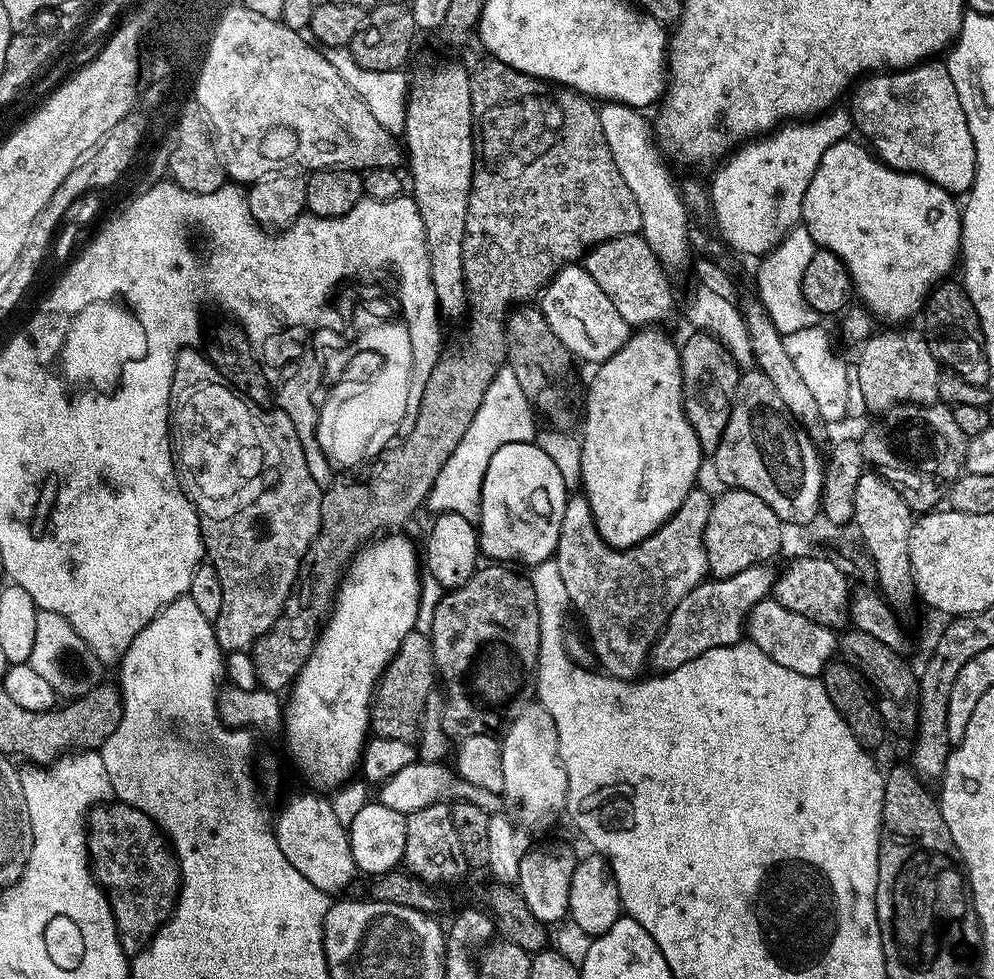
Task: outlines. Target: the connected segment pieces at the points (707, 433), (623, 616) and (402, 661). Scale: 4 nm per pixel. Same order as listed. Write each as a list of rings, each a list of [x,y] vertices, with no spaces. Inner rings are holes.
[[[693,331],[691,335],[679,345],[684,413],[690,426],[694,426],[701,453],[712,454],[726,430],[742,368],[734,362],[734,358],[730,358],[730,350],[726,350],[718,338],[708,332]]]
[[[697,486],[693,488],[690,494],[686,494],[686,502],[682,502],[682,506],[678,506],[675,514],[666,521],[661,528],[654,534],[650,534],[650,538],[646,538],[642,542],[638,542],[629,548],[611,548],[605,540],[600,537],[598,530],[594,526],[594,518],[590,510],[590,502],[582,494],[569,495],[566,502],[566,510],[562,514],[562,526],[558,534],[558,546],[554,553],[554,559],[558,566],[558,574],[562,574],[562,583],[566,586],[566,594],[568,595],[569,605],[574,609],[578,615],[584,619],[586,624],[586,636],[590,641],[592,651],[596,653],[599,660],[599,667],[603,669],[607,675],[614,677],[615,680],[627,680],[629,682],[635,681],[641,675],[644,664],[649,663],[652,655],[652,648],[656,644],[656,640],[663,632],[666,622],[670,618],[670,614],[674,614],[674,610],[678,606],[678,602],[682,602],[686,598],[686,594],[690,594],[690,590],[694,590],[701,584],[701,582],[709,575],[708,559],[706,558],[706,550],[704,549],[704,531],[706,530],[706,518],[710,518],[710,510],[712,509],[713,497],[707,496],[702,490],[703,487]]]
[[[411,632],[402,638],[402,646],[380,675],[376,695],[372,697],[371,731],[382,738],[412,740],[420,730],[420,715],[424,713],[426,698],[438,684],[432,641],[423,632]]]

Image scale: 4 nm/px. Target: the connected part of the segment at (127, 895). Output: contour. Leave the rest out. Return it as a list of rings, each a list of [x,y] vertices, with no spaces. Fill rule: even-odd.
[[[108,802],[103,806],[93,807],[86,821],[86,835],[90,871],[108,897],[122,950],[130,958],[137,956],[147,948],[156,931],[168,923],[168,918],[176,907],[176,897],[180,895],[180,865],[176,853],[172,851],[167,836],[160,831],[159,824],[145,812],[129,804]]]

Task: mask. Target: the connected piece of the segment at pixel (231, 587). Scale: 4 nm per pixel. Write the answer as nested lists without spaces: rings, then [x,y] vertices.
[[[196,346],[183,348],[176,355],[176,369],[172,379],[172,395],[175,397],[175,408],[170,418],[172,451],[176,461],[176,475],[180,478],[180,486],[187,494],[189,502],[196,507],[196,513],[200,515],[200,532],[204,536],[207,563],[212,564],[214,570],[218,570],[218,578],[222,582],[222,611],[214,621],[218,646],[220,651],[225,654],[231,654],[231,652],[247,653],[253,644],[257,644],[272,629],[274,622],[280,617],[286,606],[286,598],[292,592],[292,587],[296,585],[300,560],[306,554],[310,542],[314,542],[314,538],[320,529],[322,490],[318,486],[318,482],[314,482],[314,477],[310,475],[310,470],[306,466],[306,454],[302,454],[302,442],[298,442],[298,430],[294,430],[294,422],[290,422],[290,418],[286,413],[279,410],[268,410],[272,412],[266,413],[260,420],[259,414],[256,413],[259,411],[253,405],[241,402],[239,399],[237,399],[238,401],[228,401],[230,388],[224,376],[218,374],[218,370],[208,360],[207,355],[201,349],[199,352],[198,349],[199,347]]]

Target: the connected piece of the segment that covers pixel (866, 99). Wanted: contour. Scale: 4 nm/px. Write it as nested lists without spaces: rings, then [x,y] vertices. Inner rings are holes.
[[[933,58],[910,68],[869,74],[851,89],[851,96],[850,115],[855,131],[865,136],[863,139],[881,162],[896,172],[912,172],[953,194],[967,194],[972,189],[976,173],[974,138],[970,138],[970,126],[966,126],[966,114],[962,102],[958,102],[958,90],[954,90],[947,63]]]

